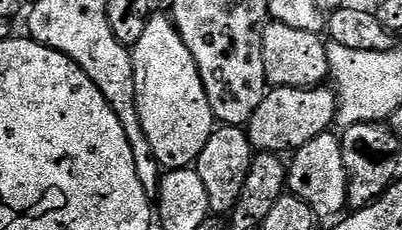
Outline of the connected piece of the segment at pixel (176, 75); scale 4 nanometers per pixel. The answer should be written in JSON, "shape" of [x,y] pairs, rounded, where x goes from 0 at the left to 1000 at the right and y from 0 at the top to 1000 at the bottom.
{"shape":[[[400,70],[376,78],[366,135],[336,200],[351,548],[393,709],[413,739],[455,735],[495,691],[525,604],[535,557],[535,439],[490,283],[488,239],[470,213],[448,126],[418,70]]]}

